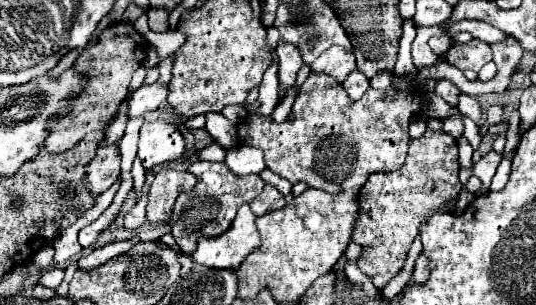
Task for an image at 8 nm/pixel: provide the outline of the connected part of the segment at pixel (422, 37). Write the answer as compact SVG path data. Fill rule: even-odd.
M437 25L437 27L427 27L427 29L417 29L417 37L413 41L413 49L411 49L411 57L413 57L413 65L417 71L421 69L429 69L433 65L437 65L441 59L439 55L435 55L427 41L433 37L433 35L445 35L443 33L443 25Z

